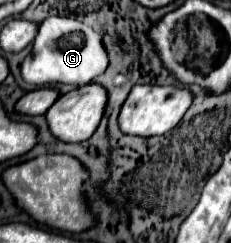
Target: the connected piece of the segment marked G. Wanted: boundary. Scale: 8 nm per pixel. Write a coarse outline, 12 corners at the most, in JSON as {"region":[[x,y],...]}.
{"region":[[46,18],[20,64],[36,88],[82,86],[108,66],[102,36]]}

